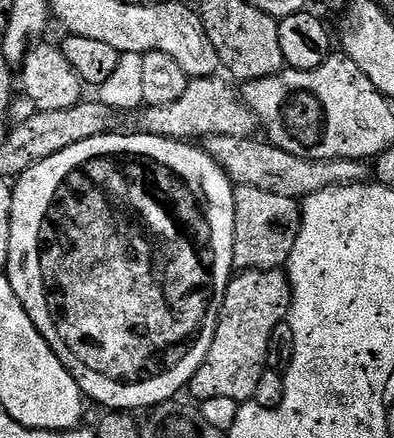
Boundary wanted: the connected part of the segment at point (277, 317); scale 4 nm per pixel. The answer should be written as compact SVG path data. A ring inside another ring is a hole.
M282 268L278 269L245 269L236 272L221 303L217 331L213 335L213 343L209 347L209 355L205 355L205 363L193 375L189 386L189 393L196 397L196 402L205 399L233 399L240 403L247 403L254 398L257 382L268 369L269 338L273 335L273 327L284 324L291 311L291 283Z

